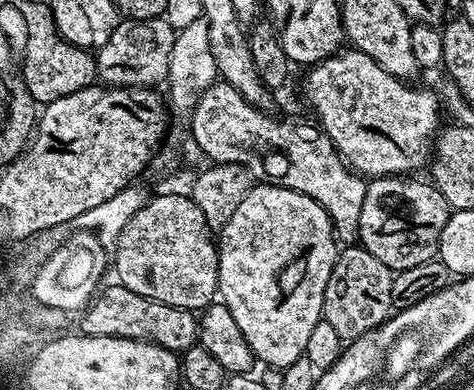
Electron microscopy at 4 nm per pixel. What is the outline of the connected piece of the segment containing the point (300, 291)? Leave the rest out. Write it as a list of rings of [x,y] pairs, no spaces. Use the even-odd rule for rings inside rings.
[[[266,183],[256,184],[241,199],[233,219],[217,237],[219,246],[219,291],[222,304],[229,307],[237,327],[264,366],[287,369],[307,352],[309,334],[323,315],[323,292],[337,256],[337,234],[331,216],[309,195]]]

